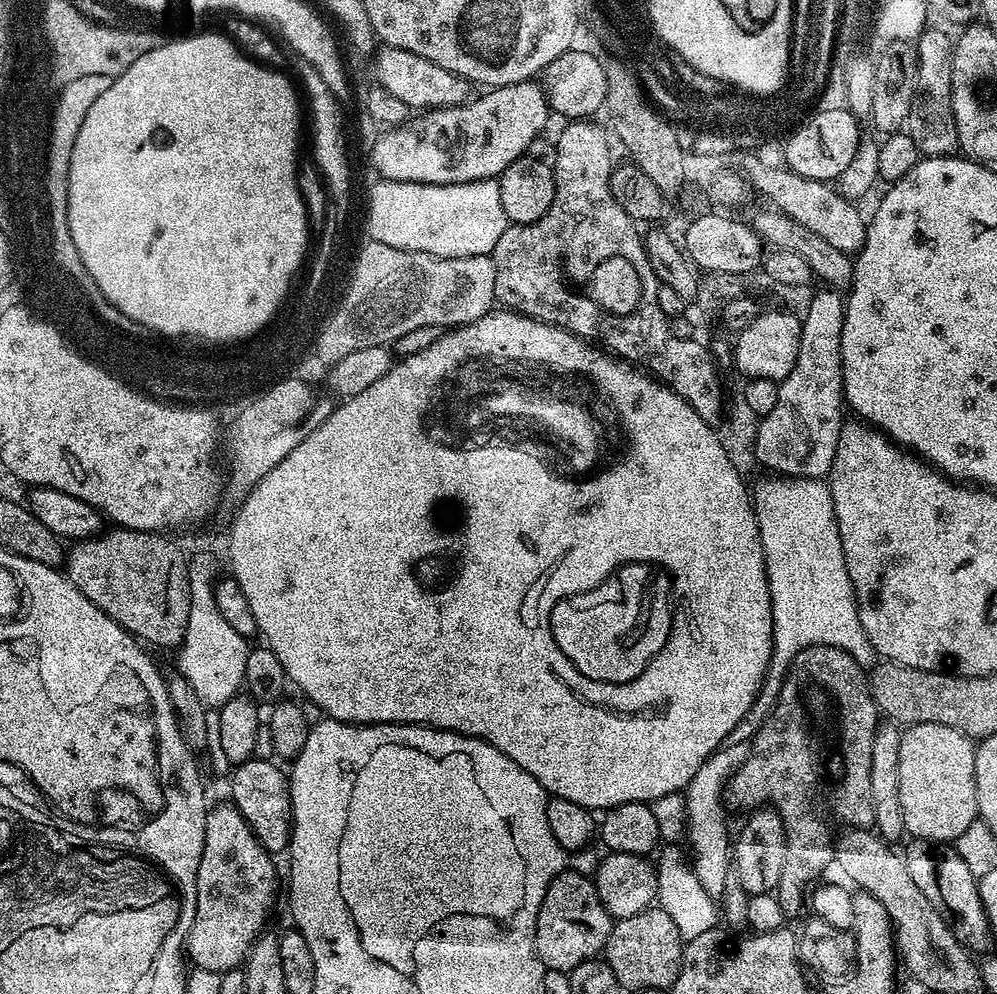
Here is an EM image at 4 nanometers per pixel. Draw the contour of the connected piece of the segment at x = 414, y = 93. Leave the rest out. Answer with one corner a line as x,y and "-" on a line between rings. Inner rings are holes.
387,46
381,47
377,54
374,70
375,83
401,102
404,102
409,109
449,108
467,103
473,97
474,86
471,81
442,69
442,66
430,62
428,58
423,58
420,54
413,54
408,50
398,50

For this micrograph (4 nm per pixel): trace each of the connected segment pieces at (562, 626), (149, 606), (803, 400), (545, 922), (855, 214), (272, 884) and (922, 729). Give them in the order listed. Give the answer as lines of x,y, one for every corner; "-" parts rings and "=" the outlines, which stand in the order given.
624,568
624,572
620,572
616,580
608,580
604,588
560,604
556,616
552,616
552,628
556,628
560,648
564,648
588,676
628,680
628,676
636,676
636,672
644,668
644,660
664,644
664,632
668,632
668,584
664,584
664,576
648,572
648,568
=
111,530
77,541
67,551
64,568
68,579
88,601
143,643
177,649
189,624
187,554
163,533
=
821,287
821,292
812,296
808,309
802,312
800,346
794,370
779,381
778,406
759,421
755,445
756,463
760,468
769,468
777,477
790,476
802,480
818,480
831,473
840,450
840,430
846,423
844,398
844,363
840,353
840,339
844,333
846,300
835,287
=
583,872
558,873
542,898
536,919
536,953
545,969
571,973
582,962
597,959
607,949
614,917
598,898
595,879
=
745,151
739,157
739,159
741,158
740,164
744,167
742,172
749,185
755,191
757,188
768,199
765,201
771,207
794,218
794,222
802,222
802,226
814,230
814,234
818,234
818,238
830,242
830,246
849,254
860,253
866,242
868,220
856,209
859,207
853,201
847,200
831,183
814,178
802,178
797,172
784,166
775,168
774,165
759,160
756,155
755,151
=
225,802
217,806
209,807
208,817
206,818
206,834
204,835
204,849
202,850
202,858
198,862
198,874
196,875
196,905
194,906
194,918
187,924
186,932
188,932
188,948
186,944
186,956
189,961
192,960
197,969
202,971
214,971
219,974
229,972
232,968
240,968
248,959
248,952
252,949
252,943
258,939
265,931
264,923
268,920
268,915
272,912
272,903
276,900
276,864
273,857
258,842
258,838
250,830
250,826
246,822
246,818
242,818
242,814
236,809
235,804
=
913,724
902,735
902,750
898,758
898,794
902,794
904,830
917,840
954,842
971,824
977,823
974,762
976,744
958,730
941,724

